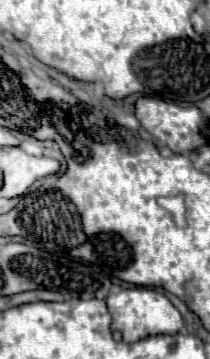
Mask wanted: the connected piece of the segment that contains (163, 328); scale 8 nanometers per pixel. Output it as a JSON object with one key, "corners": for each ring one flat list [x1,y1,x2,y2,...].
{"corners":[[135,286,133,289,122,289,117,293,108,295,106,299,108,303,108,311,112,315,112,329,122,333,122,339,126,343,134,343,138,339,150,337,150,335,174,335,184,327,182,315,178,313,178,309,168,301,168,297,161,290,153,287]]}

